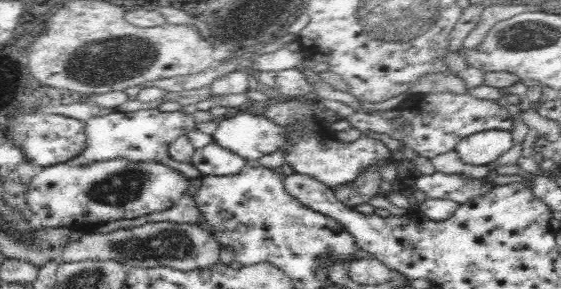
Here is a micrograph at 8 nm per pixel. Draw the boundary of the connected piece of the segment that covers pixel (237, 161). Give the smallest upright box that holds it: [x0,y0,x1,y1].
[191,140,249,177]

